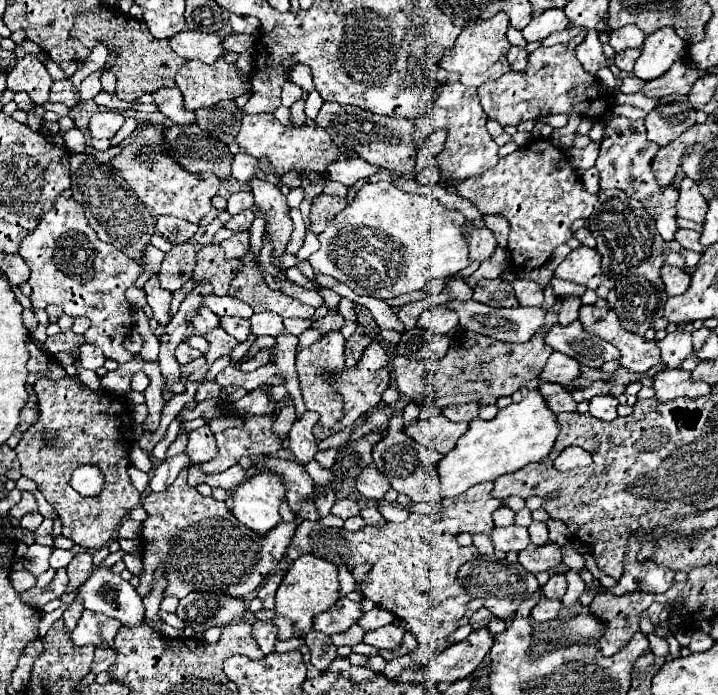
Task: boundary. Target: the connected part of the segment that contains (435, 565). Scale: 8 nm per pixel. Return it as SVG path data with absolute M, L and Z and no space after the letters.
M478 483L476 487L468 489L466 493L458 495L454 499L444 499L440 513L436 513L436 519L434 519L434 515L410 513L404 523L384 521L384 523L378 523L378 525L366 525L360 531L346 531L344 527L342 529L332 529L332 527L324 527L318 521L302 521L298 525L290 547L286 549L286 555L290 559L298 559L304 553L312 553L320 559L326 559L326 561L334 563L334 565L346 565L348 569L354 569L360 563L370 563L372 565L370 575L356 589L364 593L364 599L374 601L378 607L388 609L398 619L402 619L410 625L410 631L418 641L418 649L414 651L412 659L392 659L392 661L388 661L388 665L384 669L388 679L396 679L396 675L402 669L422 667L428 661L432 661L442 649L448 647L446 637L456 629L454 623L460 617L466 615L466 603L470 601L470 597L466 595L466 591L456 581L456 571L464 561L476 559L478 550L476 547L460 547L456 537L458 533L488 533L494 527L492 511L500 506L505 506L505 504L500 499L494 499L490 495L490 491L492 491L492 483Z

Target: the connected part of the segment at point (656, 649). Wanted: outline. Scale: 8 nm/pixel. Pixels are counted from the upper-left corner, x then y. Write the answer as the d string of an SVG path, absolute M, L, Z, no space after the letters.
M654 633L647 635L647 638L651 645L651 651L654 655L660 655L660 657L668 657L669 655L669 646L667 641L657 637Z

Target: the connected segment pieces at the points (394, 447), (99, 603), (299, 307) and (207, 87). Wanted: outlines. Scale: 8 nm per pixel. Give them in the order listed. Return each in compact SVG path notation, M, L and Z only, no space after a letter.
M400 397L396 403L392 403L390 407L396 409L394 417L390 419L390 427L388 427L388 435L374 445L372 449L372 459L374 459L374 467L390 481L392 489L396 489L398 493L406 493L414 503L420 503L420 501L430 501L430 499L436 499L440 501L438 495L434 493L428 493L426 489L426 483L432 481L436 475L436 465L438 461L442 459L440 453L432 451L432 449L426 449L422 447L420 443L416 443L414 439L410 439L406 433L404 433L404 423L402 423L402 409L408 405L408 401L404 397Z
M108 567L94 571L92 577L78 587L76 597L84 601L86 609L114 617L126 627L144 623L142 597L128 581L114 575Z
M250 249L246 251L244 257L240 257L240 261L242 261L242 271L238 271L238 275L232 279L228 289L230 295L248 303L254 309L254 313L274 311L280 317L294 317L294 319L314 317L314 309L310 305L294 301L292 297L280 291L272 291L268 287L262 271L254 261L254 253Z
M224 57L216 59L216 63L212 63L212 65L200 63L196 59L186 61L186 65L176 73L176 87L184 95L184 107L190 111L204 109L204 107L216 105L220 101L234 101L252 89L250 87L250 75L240 75L236 65L226 63Z

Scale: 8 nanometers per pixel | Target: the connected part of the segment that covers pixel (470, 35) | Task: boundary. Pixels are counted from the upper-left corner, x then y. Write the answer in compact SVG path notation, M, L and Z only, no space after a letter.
M496 13L492 19L464 27L454 47L444 51L440 65L448 71L456 71L466 87L480 87L490 79L498 79L506 71L510 71L506 61L506 51L510 49L510 43L506 39L506 29L508 29L508 17L504 13Z

